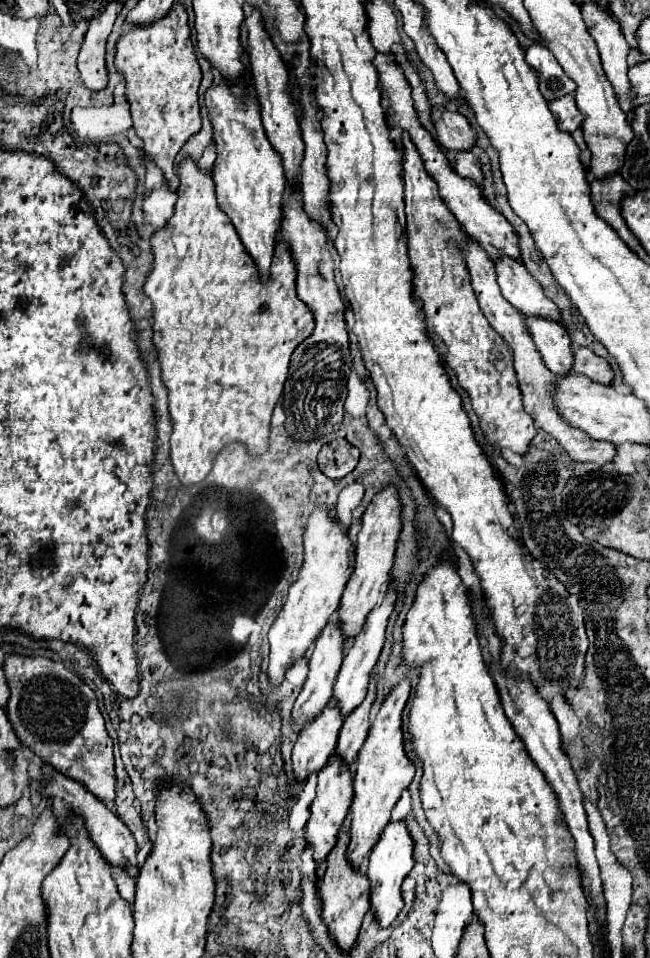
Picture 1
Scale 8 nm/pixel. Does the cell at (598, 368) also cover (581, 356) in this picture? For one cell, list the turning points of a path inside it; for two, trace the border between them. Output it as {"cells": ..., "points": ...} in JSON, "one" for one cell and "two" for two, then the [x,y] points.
{"cells":"one","points":[[593,360]]}

